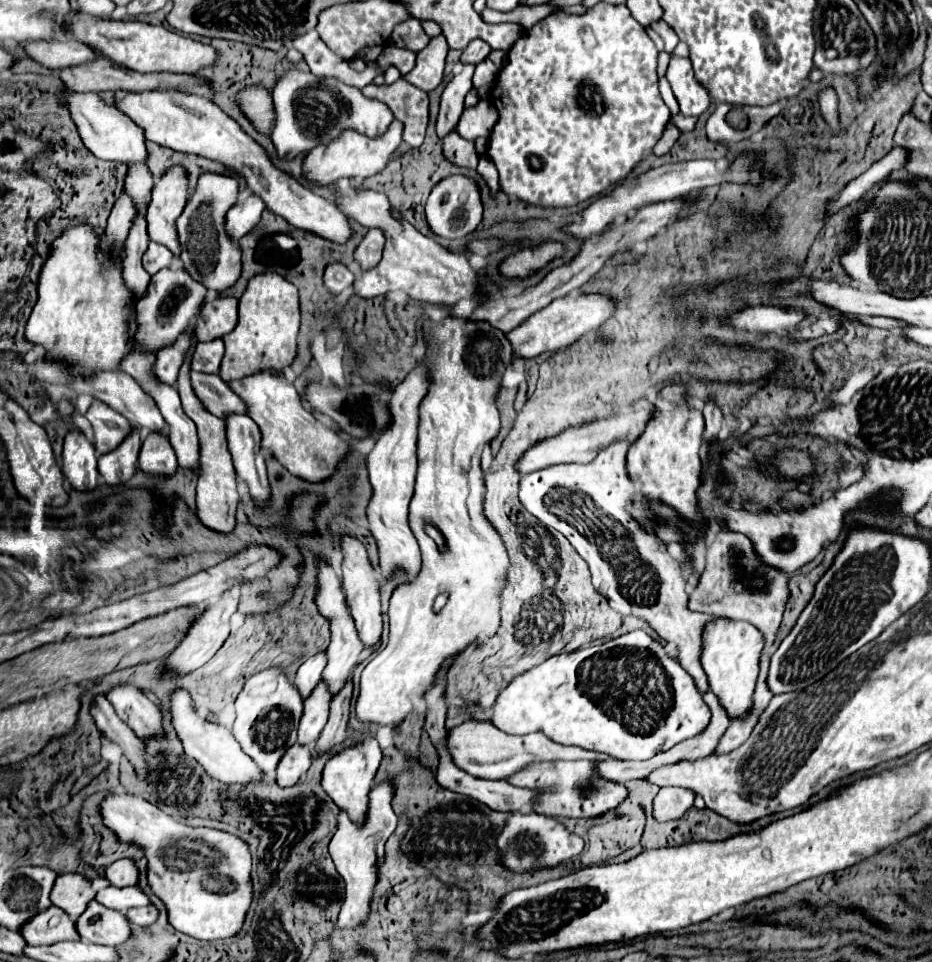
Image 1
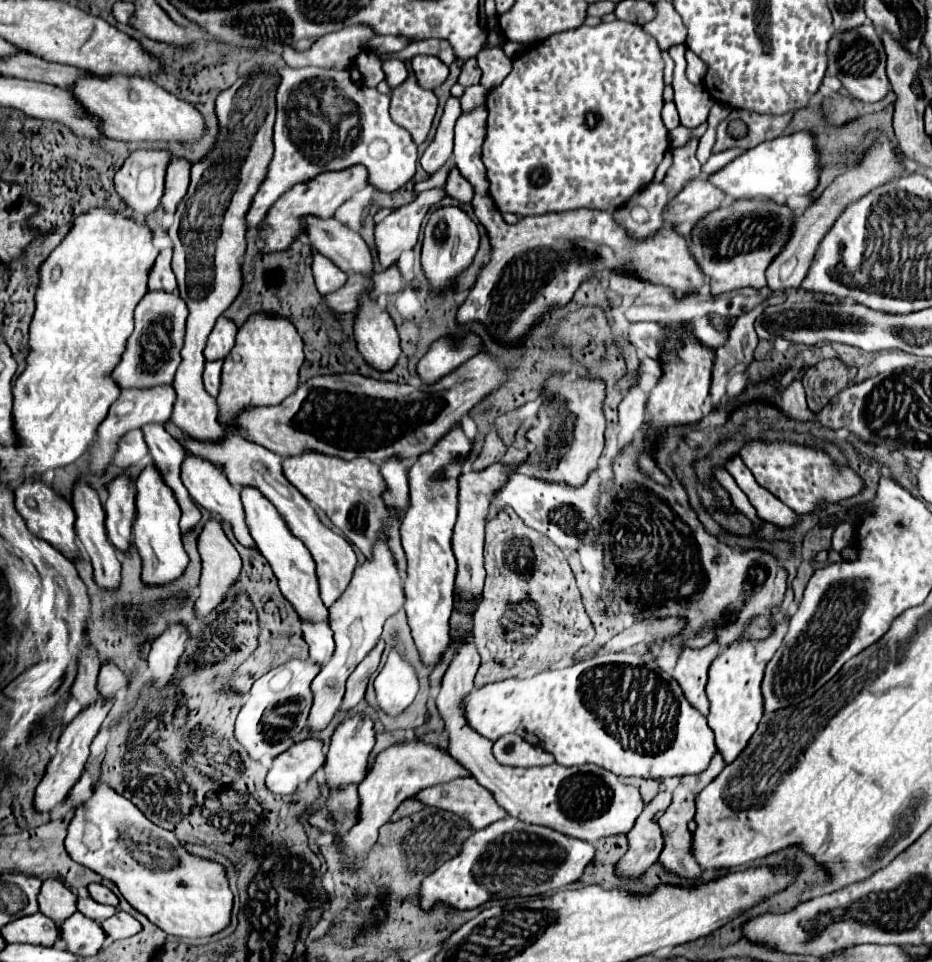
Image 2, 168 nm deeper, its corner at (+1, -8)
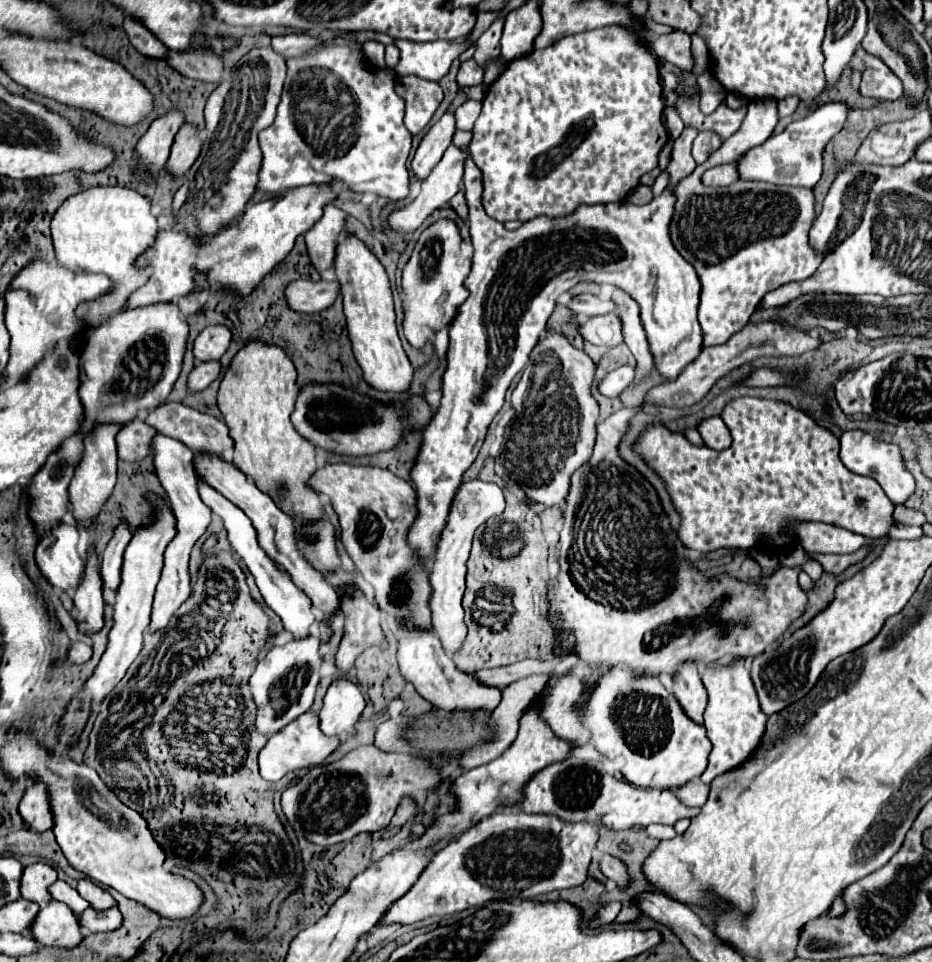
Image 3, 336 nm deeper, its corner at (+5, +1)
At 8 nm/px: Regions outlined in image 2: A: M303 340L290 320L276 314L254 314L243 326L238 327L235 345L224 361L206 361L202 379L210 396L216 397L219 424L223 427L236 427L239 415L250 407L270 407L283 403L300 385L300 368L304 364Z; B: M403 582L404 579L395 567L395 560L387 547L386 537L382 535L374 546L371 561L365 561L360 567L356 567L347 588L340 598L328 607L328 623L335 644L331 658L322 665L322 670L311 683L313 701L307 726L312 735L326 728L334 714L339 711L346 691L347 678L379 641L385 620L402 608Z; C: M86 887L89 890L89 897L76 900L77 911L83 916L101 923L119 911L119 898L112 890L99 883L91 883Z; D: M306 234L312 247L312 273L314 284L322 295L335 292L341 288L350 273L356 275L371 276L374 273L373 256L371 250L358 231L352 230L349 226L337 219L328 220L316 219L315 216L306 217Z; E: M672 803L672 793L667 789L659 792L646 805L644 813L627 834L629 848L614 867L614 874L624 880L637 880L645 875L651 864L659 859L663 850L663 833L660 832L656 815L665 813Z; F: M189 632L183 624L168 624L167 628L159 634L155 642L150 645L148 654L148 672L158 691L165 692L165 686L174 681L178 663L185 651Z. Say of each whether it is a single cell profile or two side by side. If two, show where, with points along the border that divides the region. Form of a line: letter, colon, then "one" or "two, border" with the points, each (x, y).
A: two, border (223, 361), (221, 364), (219, 391), (216, 397)
B: one
C: two, border (89, 897), (100, 903), (116, 907)
D: two, border (312, 248), (314, 247), (328, 257), (347, 275)
E: one
F: one

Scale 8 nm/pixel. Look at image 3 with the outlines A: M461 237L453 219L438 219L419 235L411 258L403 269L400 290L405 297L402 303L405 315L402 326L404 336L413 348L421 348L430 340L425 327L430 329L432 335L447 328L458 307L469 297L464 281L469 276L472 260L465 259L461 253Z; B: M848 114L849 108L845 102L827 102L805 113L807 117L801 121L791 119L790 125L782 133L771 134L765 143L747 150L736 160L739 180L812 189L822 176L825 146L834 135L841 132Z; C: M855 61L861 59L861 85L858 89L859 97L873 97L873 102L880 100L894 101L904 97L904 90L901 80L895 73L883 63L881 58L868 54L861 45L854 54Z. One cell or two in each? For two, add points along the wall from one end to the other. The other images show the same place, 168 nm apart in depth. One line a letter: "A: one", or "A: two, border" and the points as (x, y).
A: one
B: one
C: one

